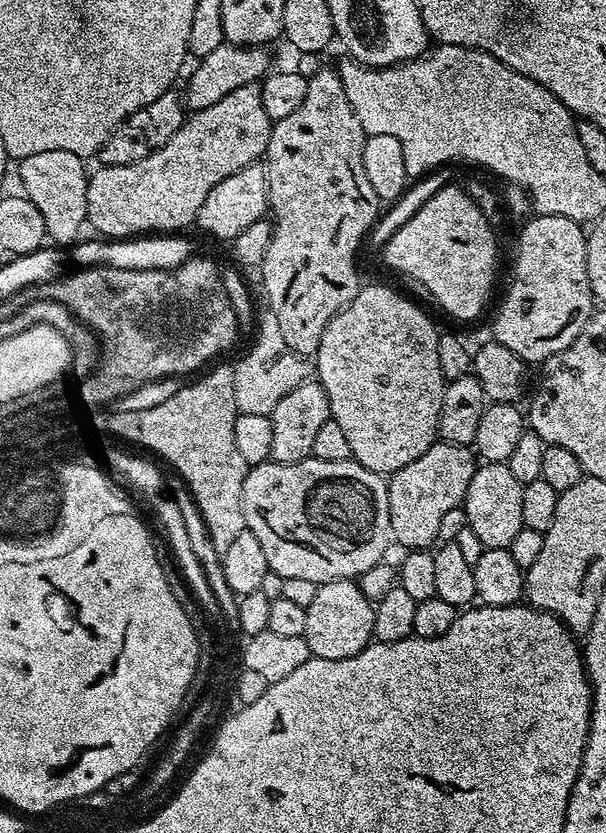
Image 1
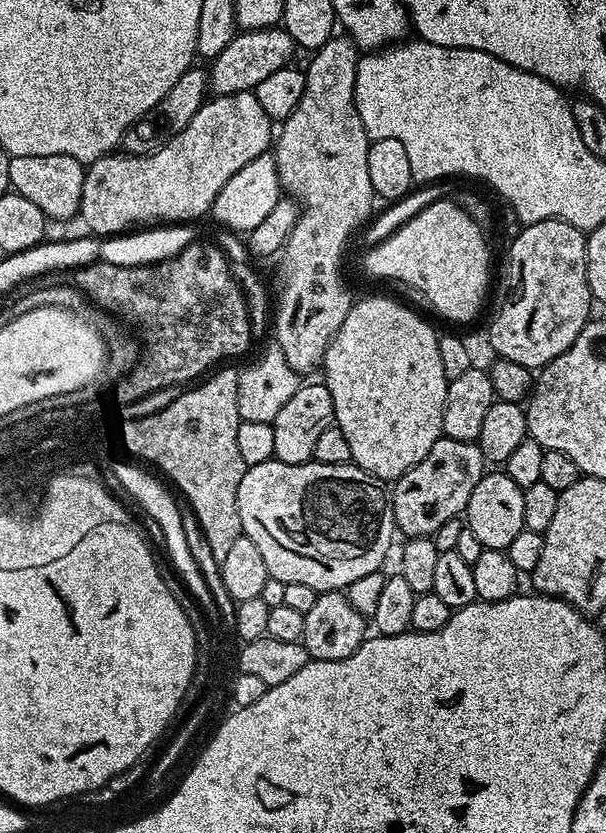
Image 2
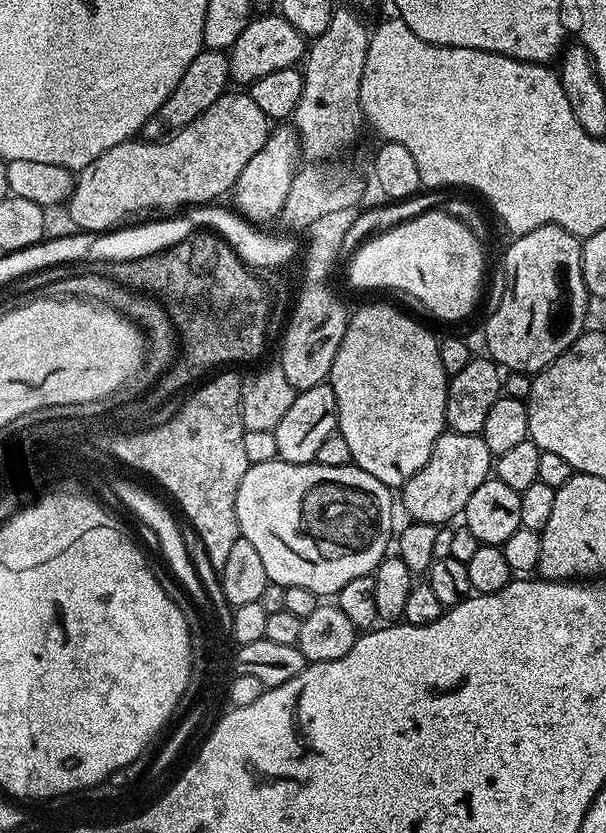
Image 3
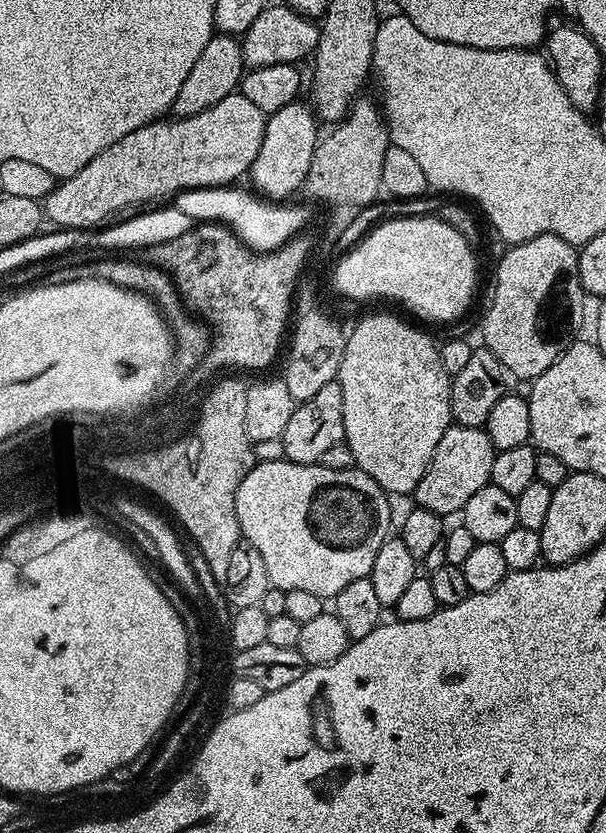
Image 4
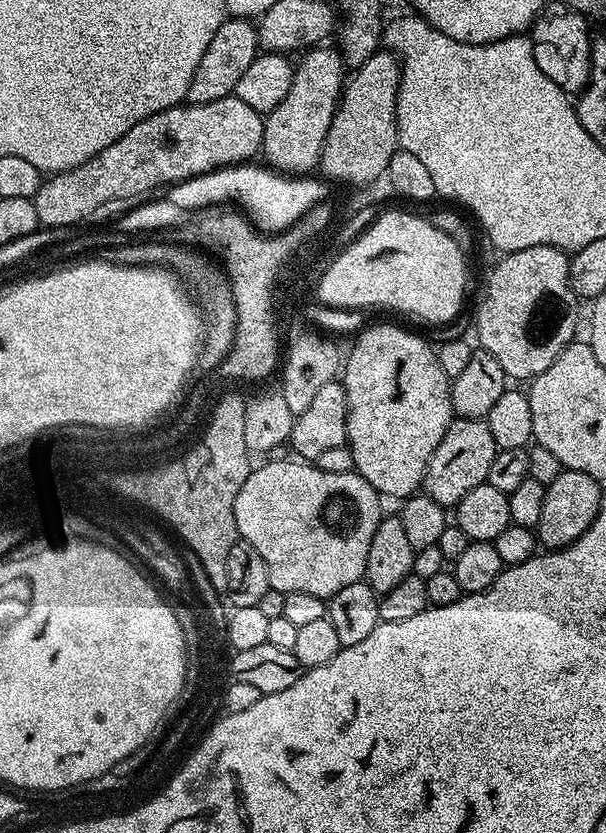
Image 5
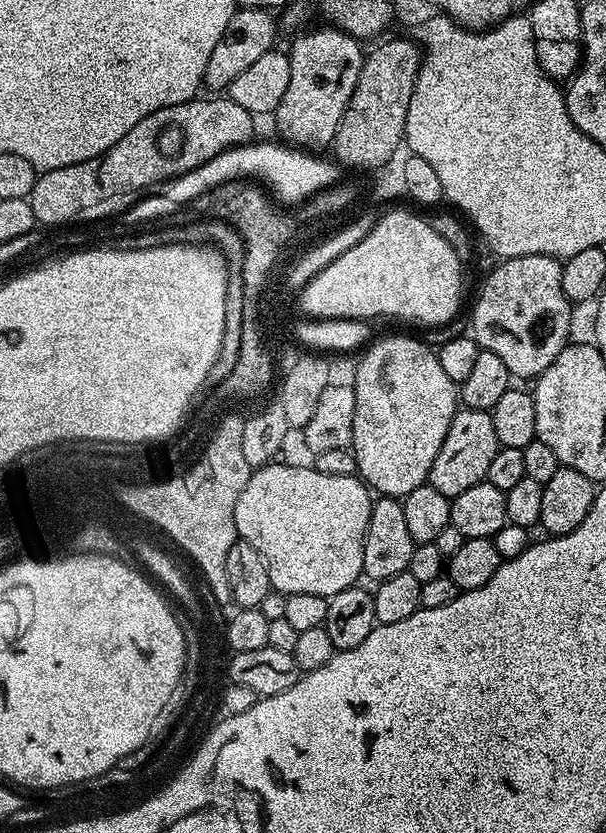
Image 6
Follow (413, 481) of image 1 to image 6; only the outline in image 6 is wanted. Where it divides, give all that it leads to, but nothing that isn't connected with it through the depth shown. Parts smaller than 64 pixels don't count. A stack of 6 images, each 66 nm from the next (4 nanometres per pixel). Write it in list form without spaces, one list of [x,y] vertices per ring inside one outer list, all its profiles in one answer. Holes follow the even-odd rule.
[[[461,407],[450,422],[450,430],[446,430],[442,450],[438,450],[434,466],[430,466],[428,483],[438,490],[438,494],[446,494],[449,498],[462,494],[462,490],[470,490],[470,486],[483,484],[488,479],[490,462],[498,449],[500,443],[498,434],[494,434],[492,413]]]

